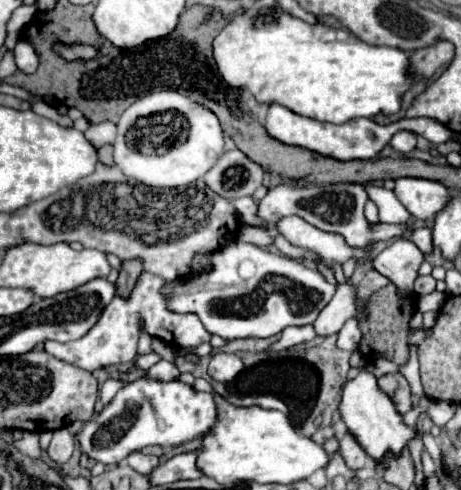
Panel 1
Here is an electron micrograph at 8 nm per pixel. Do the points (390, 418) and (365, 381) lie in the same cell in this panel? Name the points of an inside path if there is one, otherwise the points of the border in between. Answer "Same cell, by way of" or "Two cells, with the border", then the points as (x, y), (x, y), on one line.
Same cell, by way of (378, 398)

